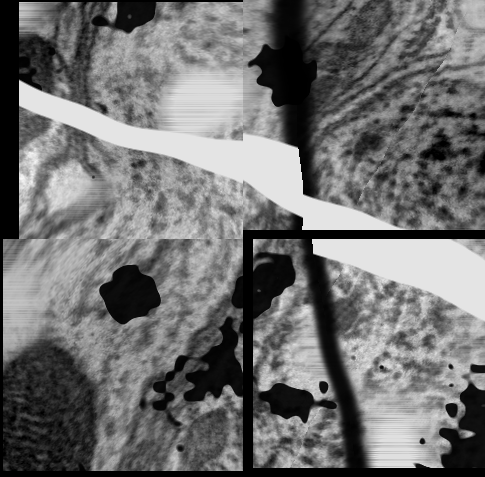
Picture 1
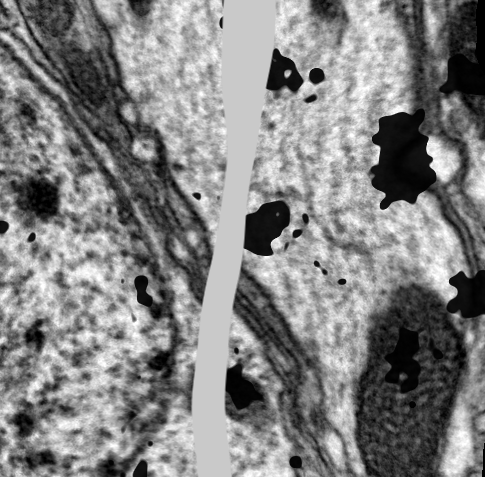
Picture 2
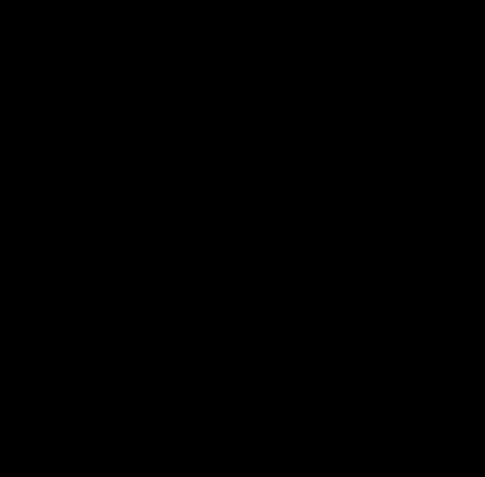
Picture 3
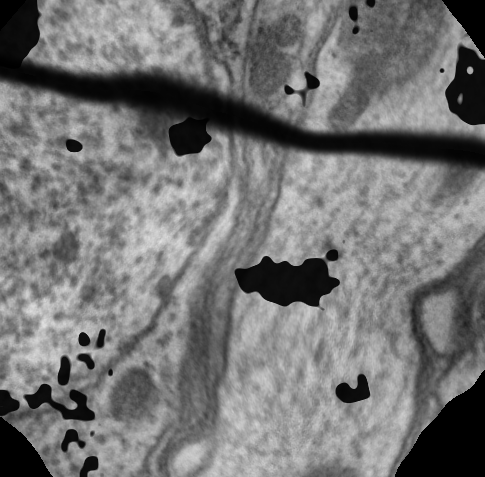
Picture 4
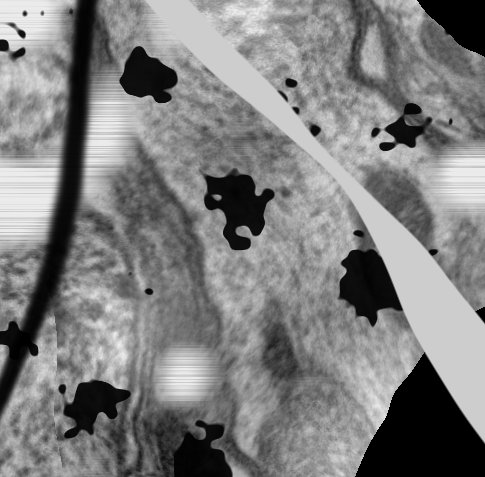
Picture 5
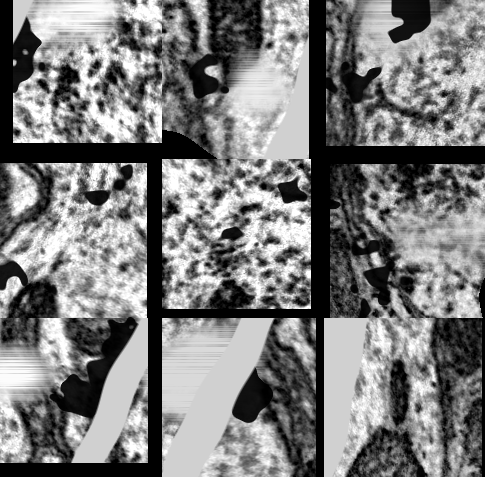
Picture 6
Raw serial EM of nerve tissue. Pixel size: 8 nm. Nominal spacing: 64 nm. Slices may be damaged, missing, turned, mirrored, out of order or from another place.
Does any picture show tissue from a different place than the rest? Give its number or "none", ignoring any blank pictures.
none

